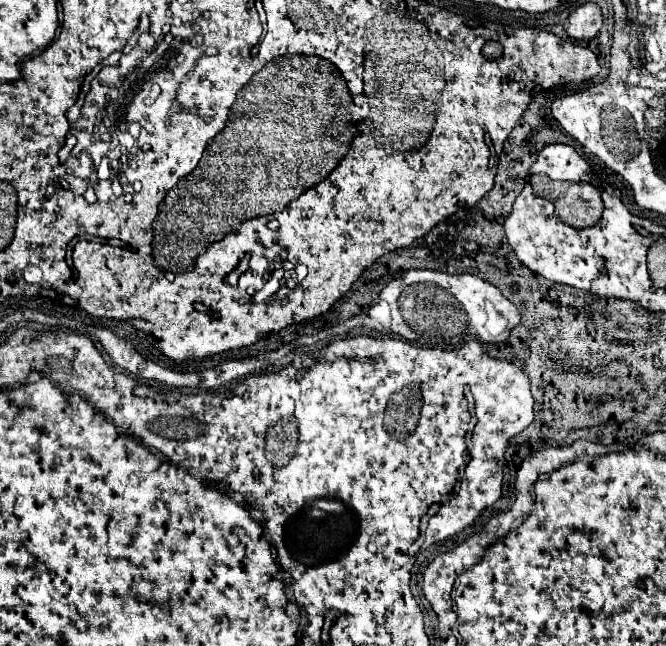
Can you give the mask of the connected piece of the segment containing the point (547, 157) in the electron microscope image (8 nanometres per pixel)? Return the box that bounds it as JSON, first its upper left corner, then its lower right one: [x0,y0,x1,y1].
[529,144,591,182]

